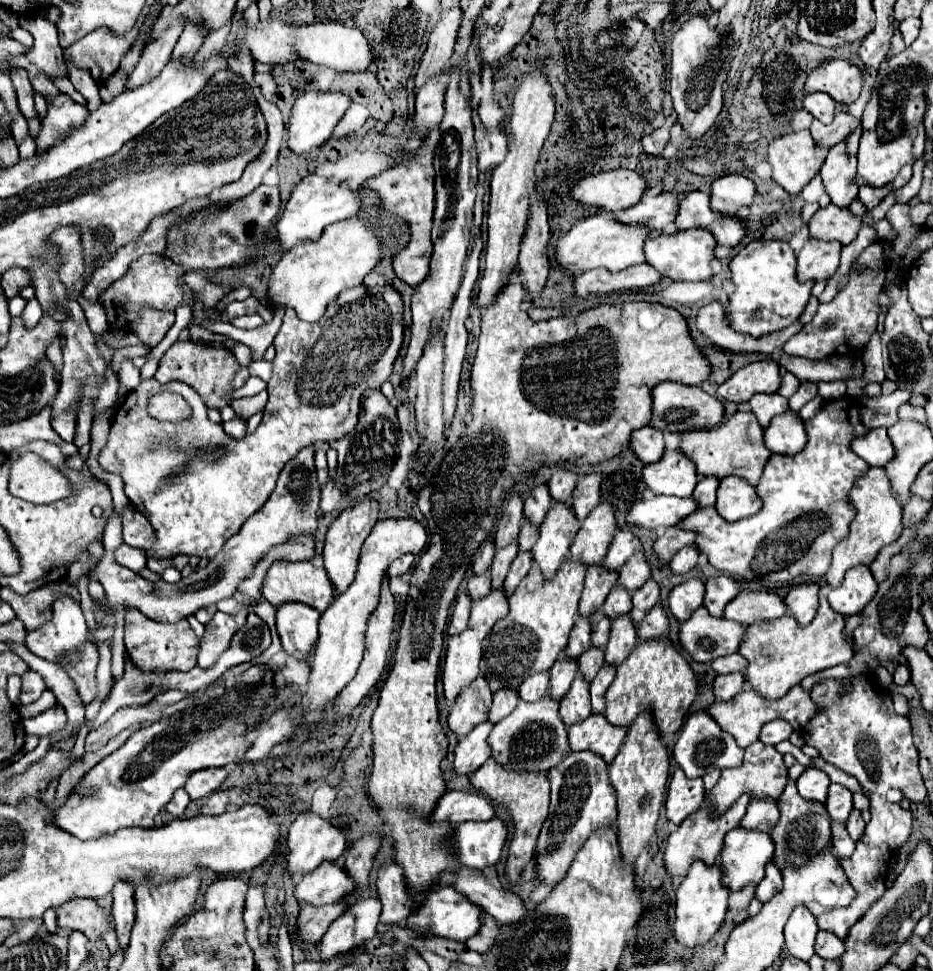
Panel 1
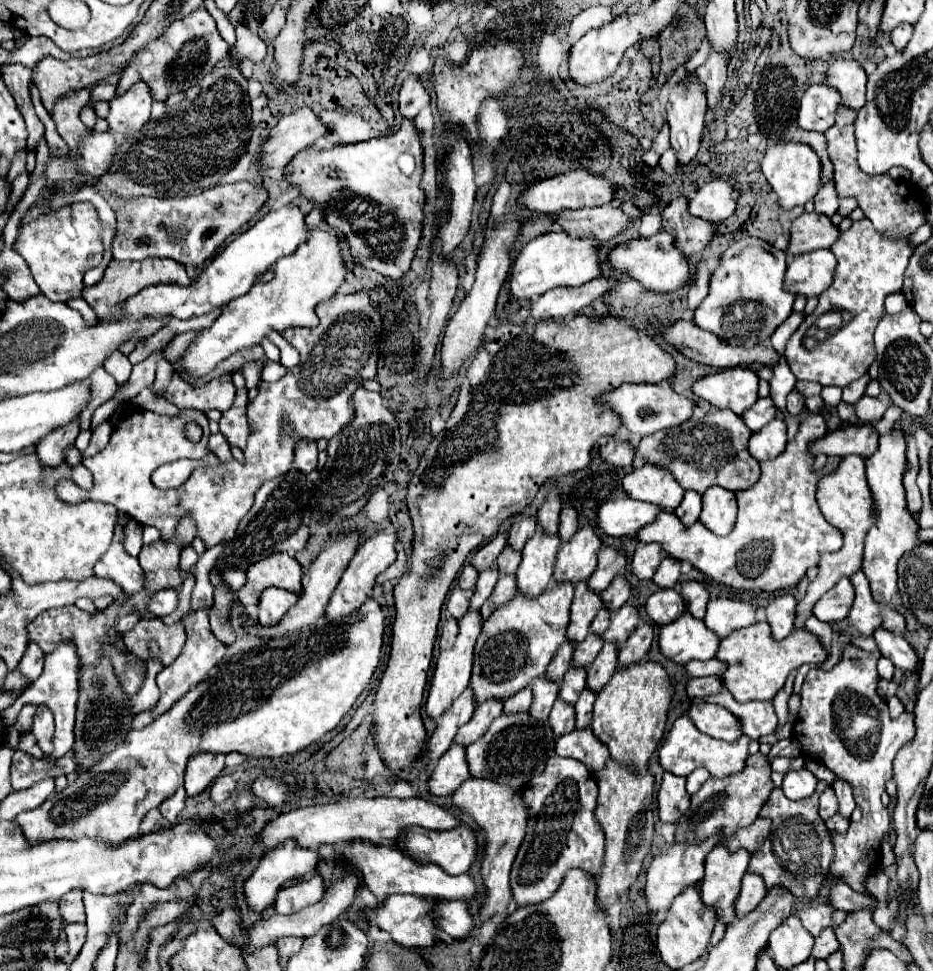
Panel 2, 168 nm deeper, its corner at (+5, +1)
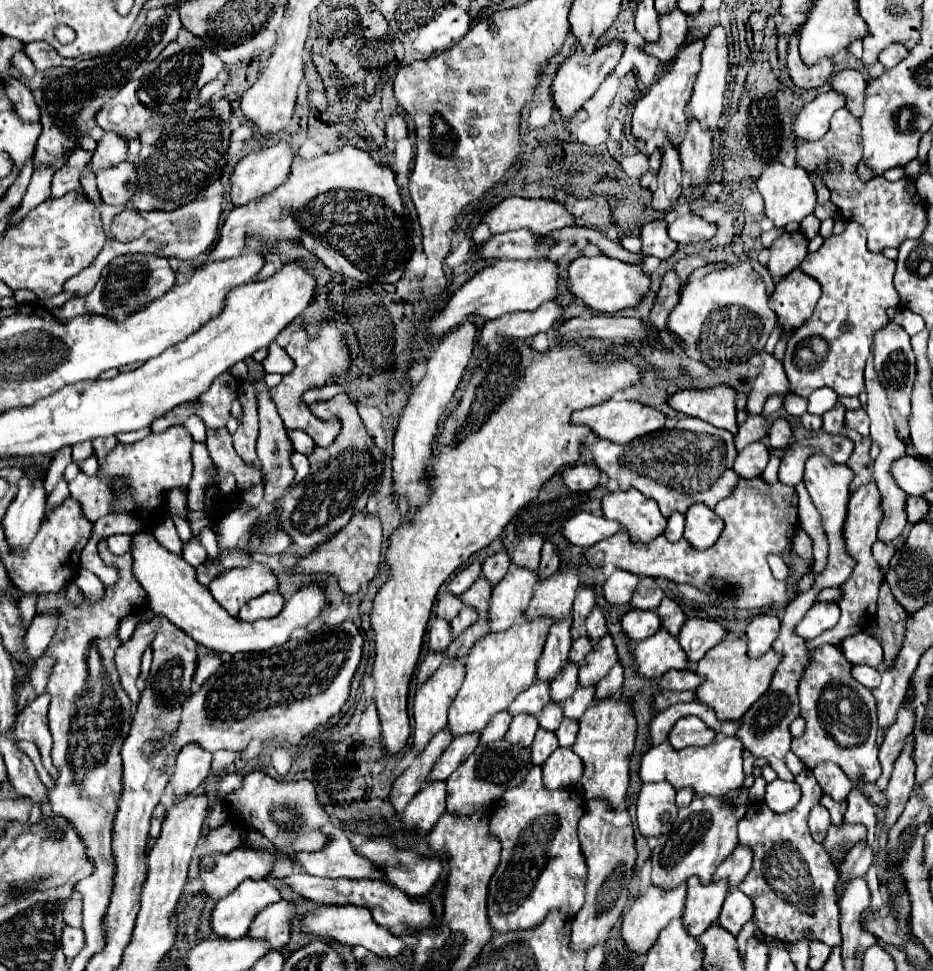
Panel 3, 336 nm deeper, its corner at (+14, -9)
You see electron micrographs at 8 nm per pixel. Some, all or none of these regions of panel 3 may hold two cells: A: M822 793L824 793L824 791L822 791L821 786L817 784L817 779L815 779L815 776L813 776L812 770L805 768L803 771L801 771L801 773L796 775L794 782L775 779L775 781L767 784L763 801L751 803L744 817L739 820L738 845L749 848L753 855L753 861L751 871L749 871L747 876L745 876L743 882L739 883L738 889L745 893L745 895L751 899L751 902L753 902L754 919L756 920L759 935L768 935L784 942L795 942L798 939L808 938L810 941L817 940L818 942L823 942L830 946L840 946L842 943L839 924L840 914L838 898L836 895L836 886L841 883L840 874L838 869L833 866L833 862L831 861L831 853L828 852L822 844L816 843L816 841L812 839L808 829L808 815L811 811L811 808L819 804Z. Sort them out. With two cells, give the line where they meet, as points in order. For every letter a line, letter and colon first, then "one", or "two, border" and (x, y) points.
A: two, border (794, 782), (800, 788), (800, 798), (793, 808), (785, 812), (774, 812), (763, 800)

